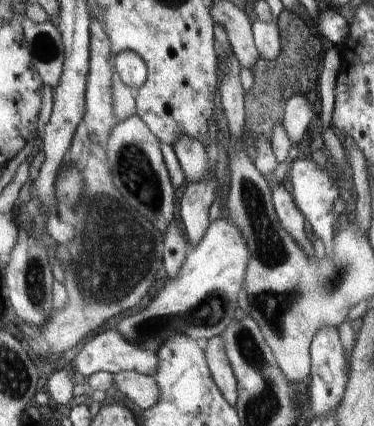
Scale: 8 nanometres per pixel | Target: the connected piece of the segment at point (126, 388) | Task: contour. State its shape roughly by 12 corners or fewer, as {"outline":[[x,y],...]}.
{"outline":[[114,374],[116,388],[142,410],[155,407],[159,387],[149,375]]}

